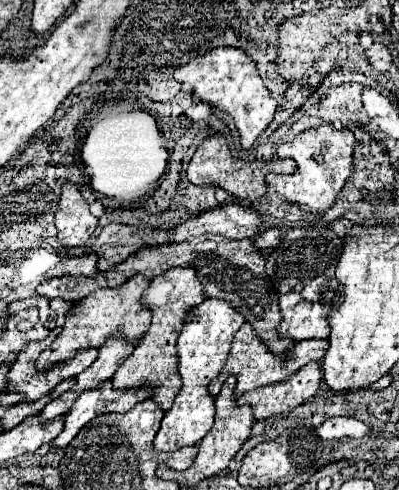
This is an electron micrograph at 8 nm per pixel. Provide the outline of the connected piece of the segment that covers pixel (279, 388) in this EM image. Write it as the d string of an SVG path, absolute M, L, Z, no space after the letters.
M308 362L304 368L294 372L284 382L246 392L236 402L250 404L258 420L268 420L272 416L286 414L296 406L308 402L318 392L320 378L322 378L322 370L318 362Z

